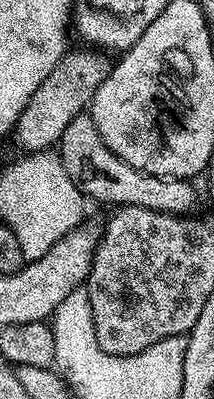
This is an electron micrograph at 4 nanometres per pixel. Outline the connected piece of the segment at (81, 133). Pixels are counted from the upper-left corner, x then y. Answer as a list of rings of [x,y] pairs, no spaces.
[[[81,112],[66,125],[57,143],[57,153],[66,175],[83,193],[84,199],[109,202],[115,208],[140,206],[150,210],[161,210],[166,214],[182,213],[186,211],[183,209],[195,200],[195,190],[191,187],[190,181],[178,176],[158,178],[152,174],[144,174],[141,170],[134,170],[125,164],[110,150],[105,140],[101,140],[101,132],[97,132],[90,113]]]

